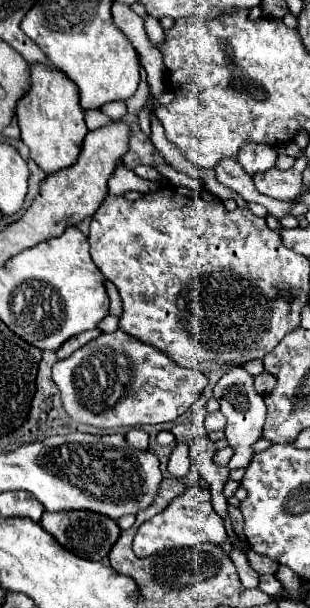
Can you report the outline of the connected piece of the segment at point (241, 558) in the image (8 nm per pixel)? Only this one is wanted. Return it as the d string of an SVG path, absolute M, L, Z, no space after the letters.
M234 547L232 553L230 553L230 559L232 559L232 563L234 563L234 567L236 567L238 575L240 575L242 585L244 585L246 589L254 589L254 587L258 587L258 573L254 573L254 569L250 567L246 555Z

